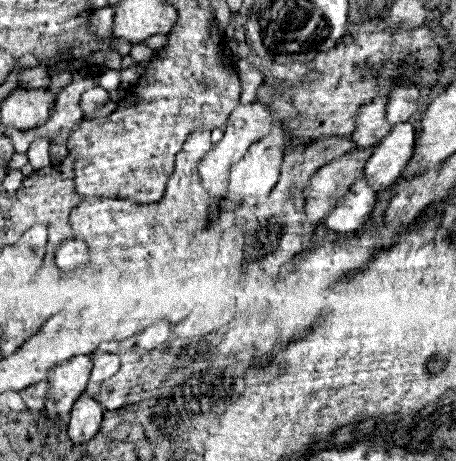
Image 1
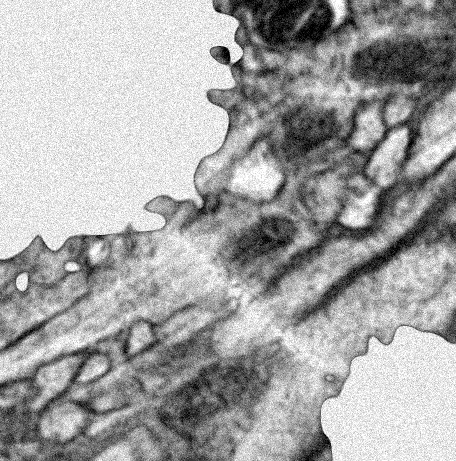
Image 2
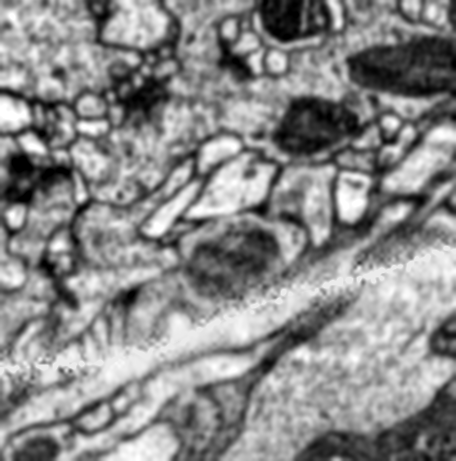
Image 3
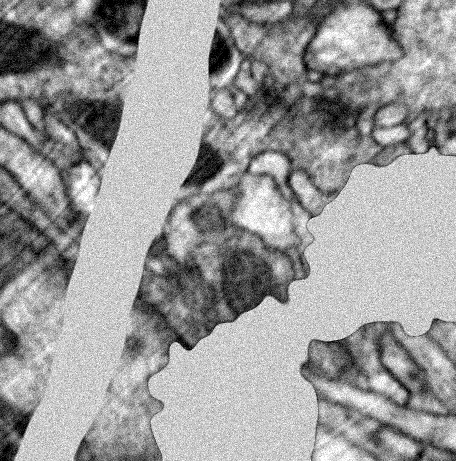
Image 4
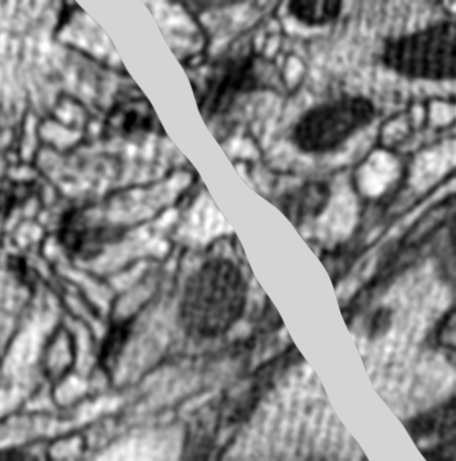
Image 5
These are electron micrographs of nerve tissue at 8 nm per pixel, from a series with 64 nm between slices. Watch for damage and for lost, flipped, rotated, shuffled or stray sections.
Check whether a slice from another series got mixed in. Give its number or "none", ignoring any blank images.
none

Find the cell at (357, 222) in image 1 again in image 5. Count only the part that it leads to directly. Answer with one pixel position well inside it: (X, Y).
(378, 172)

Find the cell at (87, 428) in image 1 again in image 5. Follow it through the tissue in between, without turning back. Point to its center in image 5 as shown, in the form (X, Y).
(65, 454)

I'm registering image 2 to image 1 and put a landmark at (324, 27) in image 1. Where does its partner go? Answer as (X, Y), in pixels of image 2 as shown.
(323, 14)

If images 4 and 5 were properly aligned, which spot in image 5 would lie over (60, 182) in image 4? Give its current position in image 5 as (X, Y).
(414, 162)

